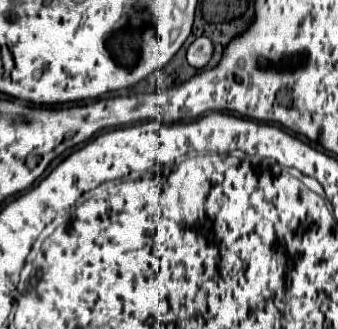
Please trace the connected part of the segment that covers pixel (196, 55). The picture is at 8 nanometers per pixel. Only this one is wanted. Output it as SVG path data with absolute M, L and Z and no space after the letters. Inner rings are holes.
M196 38L188 48L188 64L194 68L204 68L214 54L214 44L210 38Z

